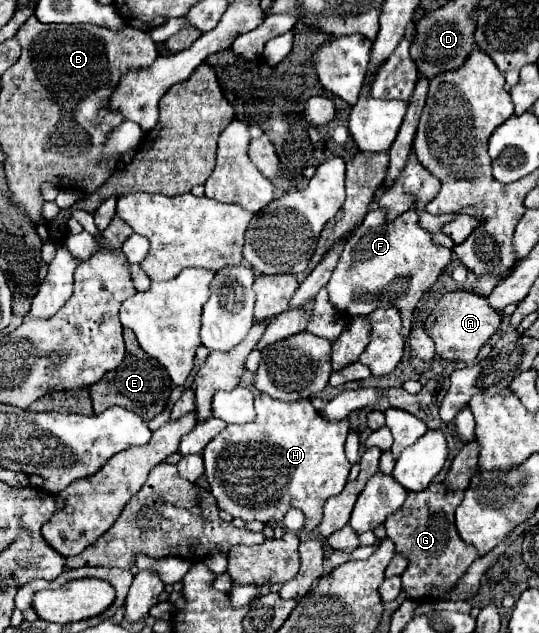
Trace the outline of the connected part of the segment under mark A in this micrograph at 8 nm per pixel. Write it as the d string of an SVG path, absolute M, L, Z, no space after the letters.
M458 290L444 294L424 322L424 330L436 344L436 354L454 362L472 362L486 340L500 328L500 312L492 310L484 296Z

